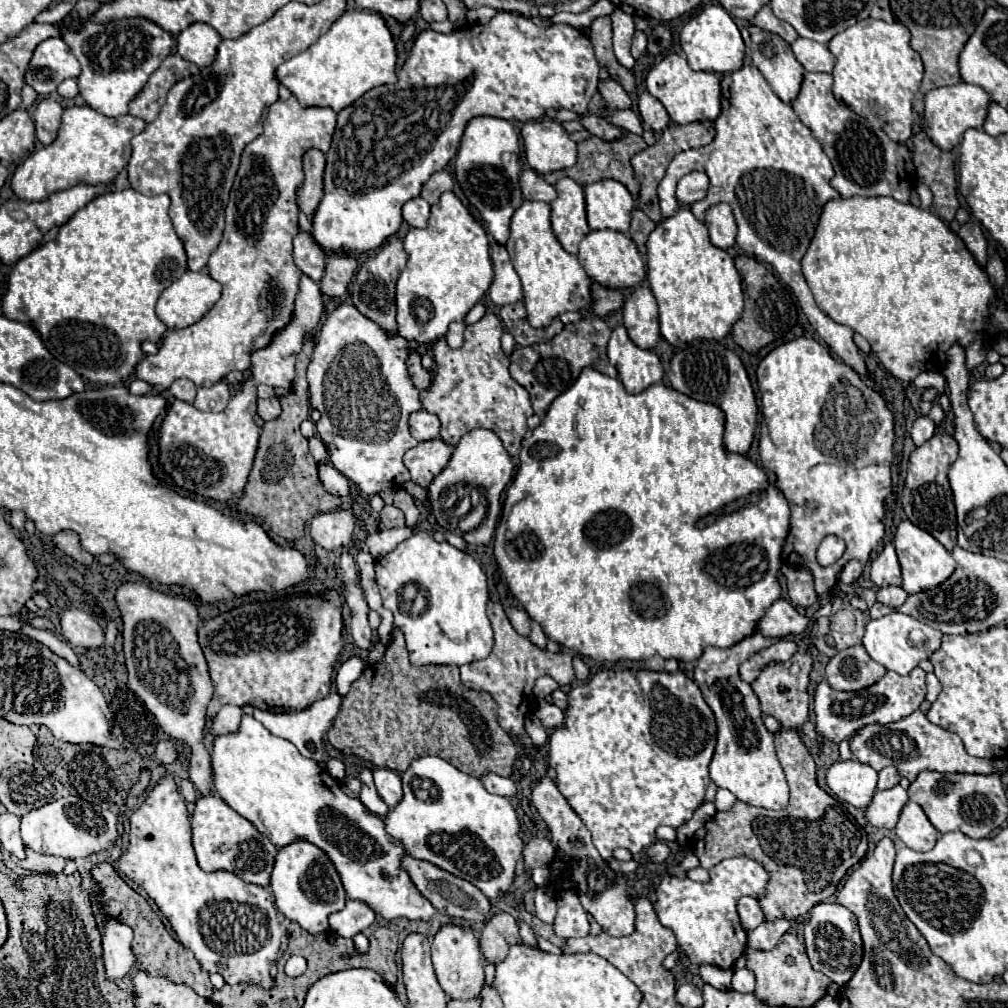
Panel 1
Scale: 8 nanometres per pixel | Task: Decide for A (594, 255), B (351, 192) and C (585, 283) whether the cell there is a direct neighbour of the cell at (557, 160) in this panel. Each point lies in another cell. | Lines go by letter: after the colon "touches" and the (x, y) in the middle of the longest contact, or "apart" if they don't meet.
A: apart
B: touches (532, 119)
C: apart

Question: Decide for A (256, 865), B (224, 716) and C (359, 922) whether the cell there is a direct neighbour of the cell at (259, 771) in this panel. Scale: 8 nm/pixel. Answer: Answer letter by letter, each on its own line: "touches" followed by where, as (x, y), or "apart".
A: touches (246, 818)
B: touches (232, 731)
C: touches (365, 903)

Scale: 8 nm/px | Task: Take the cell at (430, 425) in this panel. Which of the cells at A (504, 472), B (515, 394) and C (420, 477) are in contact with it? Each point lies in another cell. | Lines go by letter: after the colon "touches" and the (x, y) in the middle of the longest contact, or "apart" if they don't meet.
A: apart
B: touches (436, 416)
C: touches (429, 438)

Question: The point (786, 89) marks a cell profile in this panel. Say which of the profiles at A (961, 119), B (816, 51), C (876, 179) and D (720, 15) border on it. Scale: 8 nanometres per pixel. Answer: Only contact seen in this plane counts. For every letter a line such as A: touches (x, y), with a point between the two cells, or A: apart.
A: apart
B: touches (796, 58)
C: touches (799, 88)
D: touches (744, 46)

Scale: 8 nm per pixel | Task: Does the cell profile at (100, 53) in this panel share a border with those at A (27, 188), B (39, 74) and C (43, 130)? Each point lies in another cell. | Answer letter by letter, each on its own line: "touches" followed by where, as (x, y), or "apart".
A: touches (102, 113)
B: touches (73, 55)
C: apart

